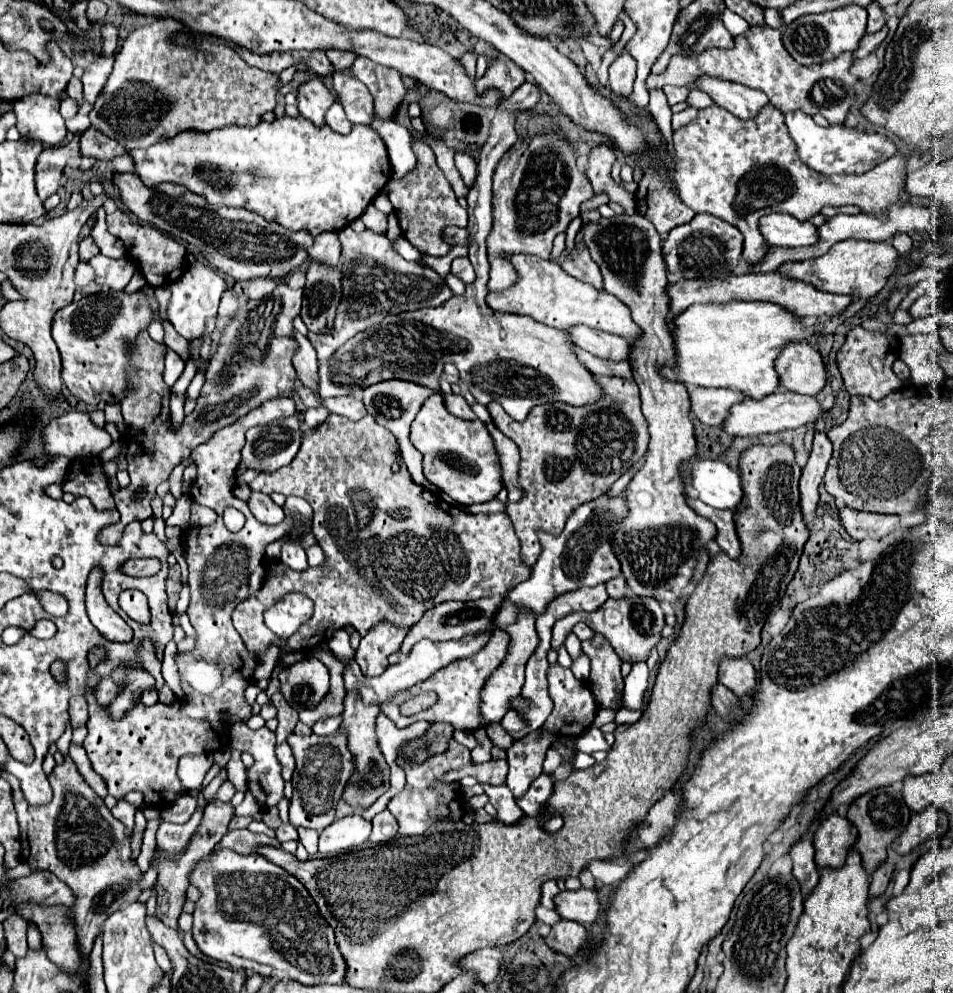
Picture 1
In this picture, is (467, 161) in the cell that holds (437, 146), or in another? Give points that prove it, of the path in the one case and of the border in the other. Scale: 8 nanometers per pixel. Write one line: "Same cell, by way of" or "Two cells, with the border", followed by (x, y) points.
Two cells, with the border (454, 154), (455, 165), (457, 166), (457, 169), (459, 170), (459, 173), (461, 174), (463, 181), (466, 183), (466, 186), (469, 188)

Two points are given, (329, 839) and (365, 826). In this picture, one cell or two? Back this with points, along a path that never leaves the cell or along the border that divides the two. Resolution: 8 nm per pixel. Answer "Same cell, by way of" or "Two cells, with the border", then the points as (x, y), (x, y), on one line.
Same cell, by way of (348, 838)

